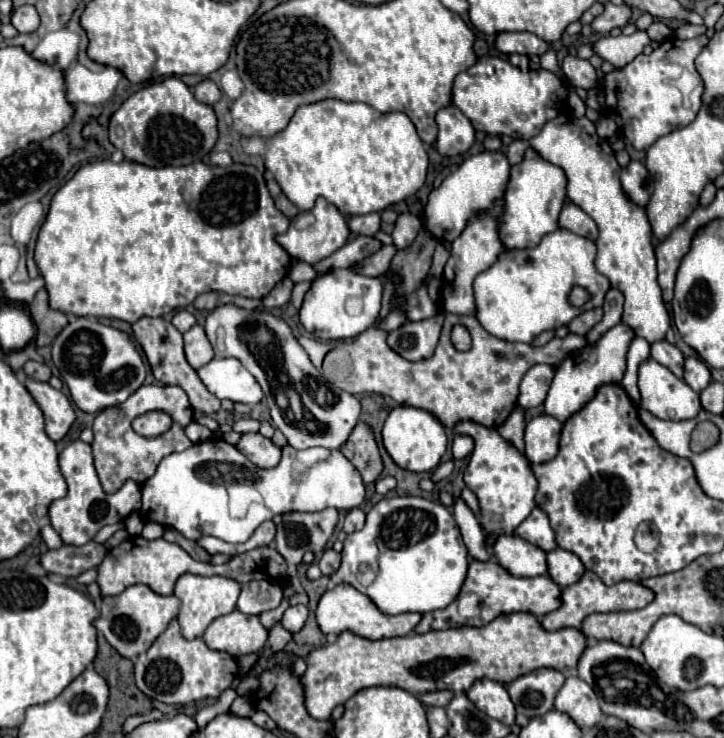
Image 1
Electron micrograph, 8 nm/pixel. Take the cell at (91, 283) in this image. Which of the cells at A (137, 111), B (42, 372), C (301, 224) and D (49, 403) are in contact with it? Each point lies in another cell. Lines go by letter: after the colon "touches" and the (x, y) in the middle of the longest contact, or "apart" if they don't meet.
A: touches (162, 165)
B: apart
C: touches (279, 243)
D: apart

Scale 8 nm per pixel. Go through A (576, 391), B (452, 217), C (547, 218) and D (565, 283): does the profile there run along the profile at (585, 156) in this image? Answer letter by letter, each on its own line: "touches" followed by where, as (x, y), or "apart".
A: touches (629, 327)
B: touches (506, 157)
C: touches (547, 161)
D: touches (597, 268)

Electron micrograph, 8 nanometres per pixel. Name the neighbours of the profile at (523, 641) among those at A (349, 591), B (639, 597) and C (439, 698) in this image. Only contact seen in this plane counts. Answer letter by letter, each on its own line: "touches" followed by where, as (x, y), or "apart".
A: touches (374, 639)
B: touches (556, 629)
C: touches (437, 690)

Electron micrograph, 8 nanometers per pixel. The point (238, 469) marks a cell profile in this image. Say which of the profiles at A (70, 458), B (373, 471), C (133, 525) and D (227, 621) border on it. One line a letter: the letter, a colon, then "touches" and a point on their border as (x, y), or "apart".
A: touches (141, 497)
B: touches (353, 466)
C: touches (141, 516)
D: apart

